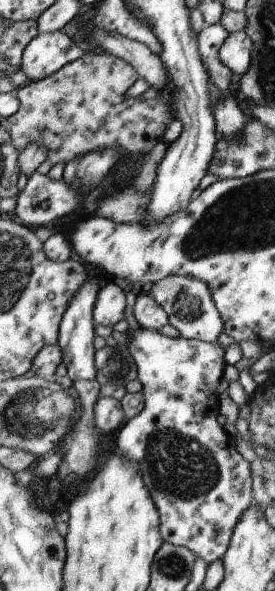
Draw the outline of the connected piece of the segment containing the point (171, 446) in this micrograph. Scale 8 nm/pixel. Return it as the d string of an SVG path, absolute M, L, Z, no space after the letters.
M138 327L130 334L130 342L127 342L127 351L130 353L131 359L137 372L138 382L141 384L141 392L143 397L143 408L133 418L125 419L124 423L116 430L116 452L118 456L124 456L132 462L136 462L138 472L144 480L144 484L148 486L148 494L152 498L152 504L156 507L158 515L158 531L164 542L175 545L176 547L186 547L193 552L197 558L202 558L206 564L214 562L216 558L220 558L226 547L234 526L238 524L240 514L250 506L251 498L251 480L250 480L250 464L238 454L235 449L235 439L226 434L223 426L218 424L216 416L218 416L218 393L216 387L218 382L224 376L224 370L227 367L223 361L224 349L215 341L212 343L204 343L199 340L185 339L184 337L166 337L159 334L155 330L148 330Z

